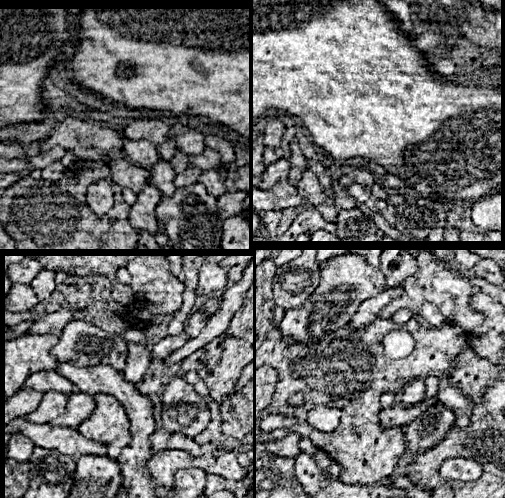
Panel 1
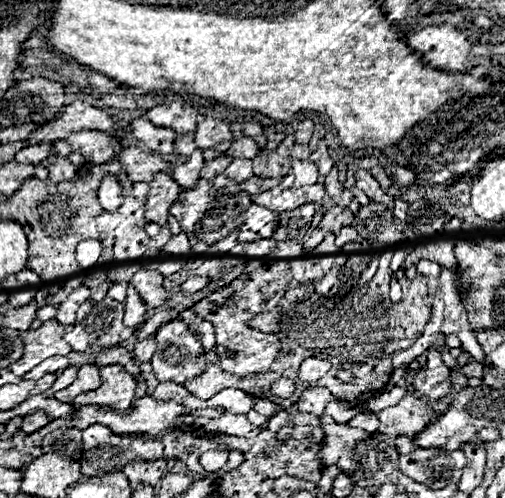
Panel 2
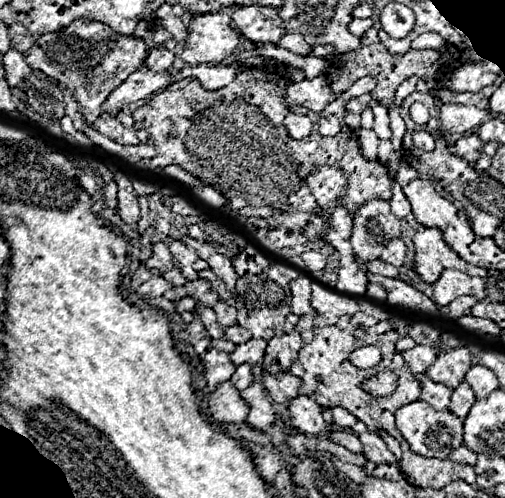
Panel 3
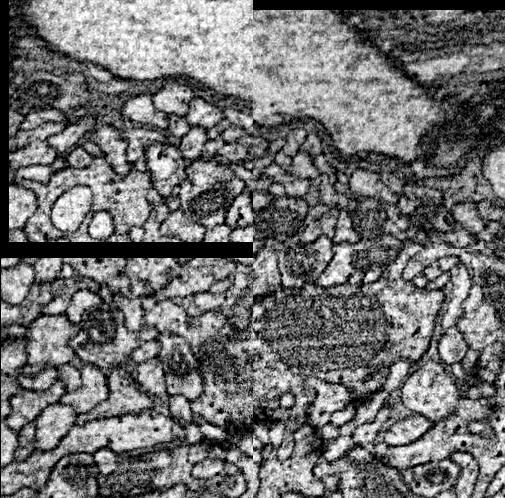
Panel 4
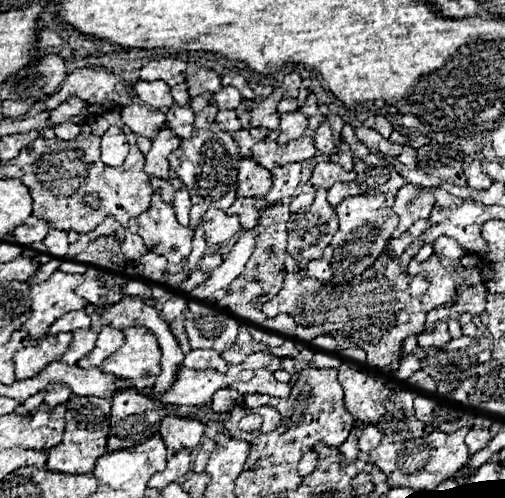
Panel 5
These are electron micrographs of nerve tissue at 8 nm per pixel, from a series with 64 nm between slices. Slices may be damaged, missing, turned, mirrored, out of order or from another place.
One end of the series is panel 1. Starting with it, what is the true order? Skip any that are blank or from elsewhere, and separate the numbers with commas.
1, 5, 2, 3, 4

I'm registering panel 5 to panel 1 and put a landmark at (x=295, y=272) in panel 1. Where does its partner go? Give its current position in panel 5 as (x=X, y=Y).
(x=309, y=221)

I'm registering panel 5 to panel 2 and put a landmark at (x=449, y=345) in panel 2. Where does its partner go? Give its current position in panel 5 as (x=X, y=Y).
(x=461, y=319)

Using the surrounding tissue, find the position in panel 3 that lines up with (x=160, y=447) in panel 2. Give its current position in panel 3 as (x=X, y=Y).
(x=441, y=166)

